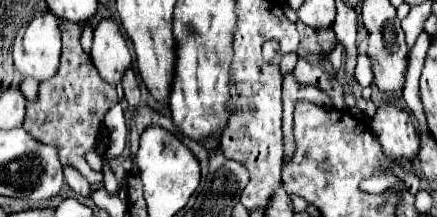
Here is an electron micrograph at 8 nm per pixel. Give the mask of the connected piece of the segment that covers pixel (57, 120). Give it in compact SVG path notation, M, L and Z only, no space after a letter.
M63 21L61 25L63 51L61 51L59 71L49 81L41 83L37 101L27 103L27 117L23 129L33 139L57 147L61 165L71 165L87 177L91 173L91 167L87 165L83 155L87 151L93 151L105 113L117 103L117 91L113 85L101 81L91 59L83 53L79 43L81 31L83 25Z

